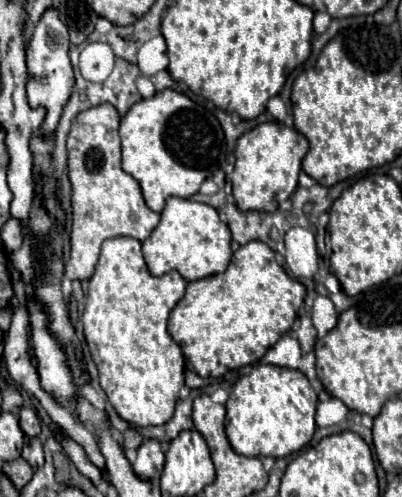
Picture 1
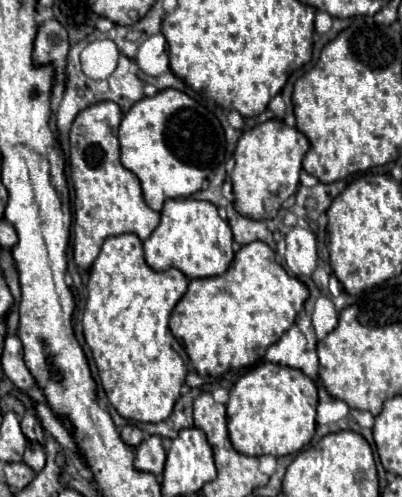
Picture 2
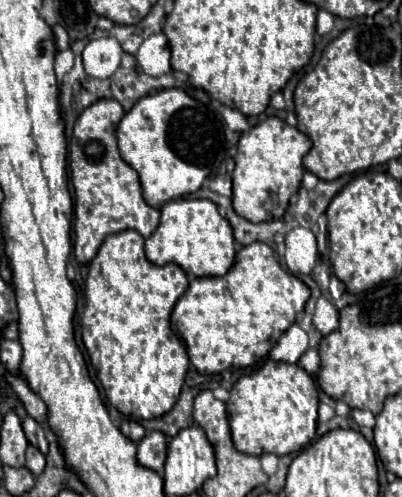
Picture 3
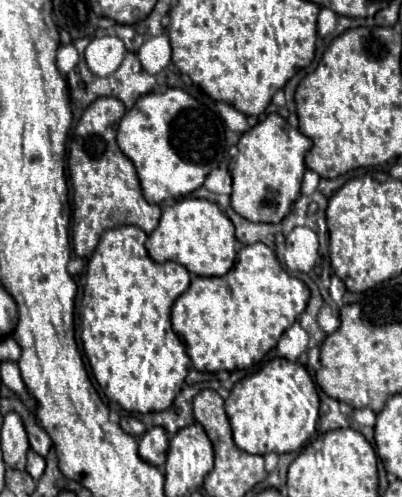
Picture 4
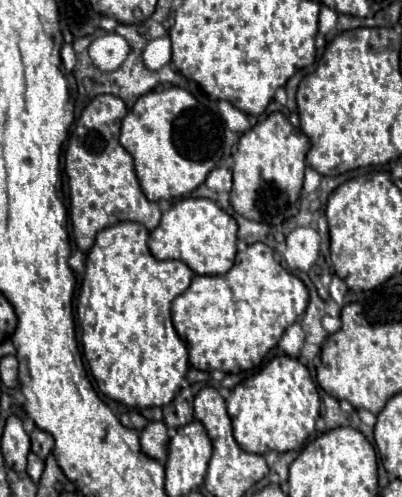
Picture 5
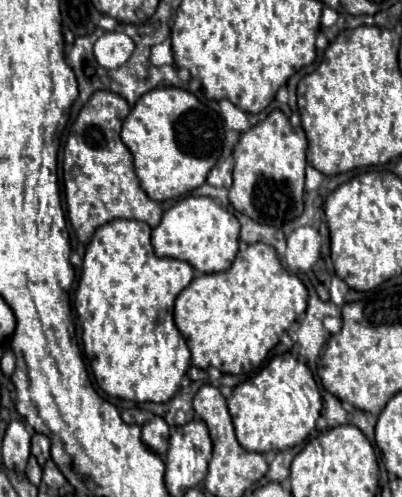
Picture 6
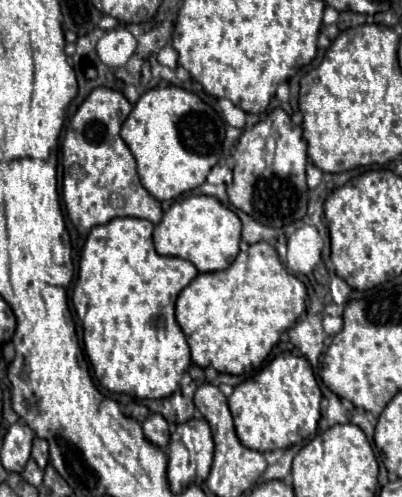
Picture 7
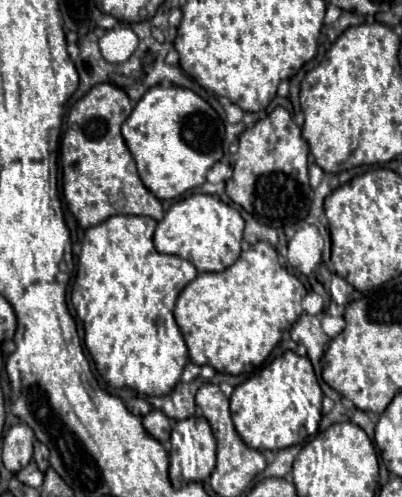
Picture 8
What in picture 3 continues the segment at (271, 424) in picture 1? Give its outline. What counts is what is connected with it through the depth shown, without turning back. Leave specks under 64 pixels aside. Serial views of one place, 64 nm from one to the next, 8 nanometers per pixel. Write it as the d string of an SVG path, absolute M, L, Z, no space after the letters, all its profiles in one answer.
M268 360L258 372L242 376L234 384L226 408L234 446L246 454L292 454L308 446L316 436L318 392L310 374L298 364Z

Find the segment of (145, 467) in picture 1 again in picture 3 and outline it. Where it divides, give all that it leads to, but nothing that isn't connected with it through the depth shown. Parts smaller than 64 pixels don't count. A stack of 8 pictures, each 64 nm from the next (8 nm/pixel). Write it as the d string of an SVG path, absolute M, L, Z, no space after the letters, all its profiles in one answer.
M148 432L144 440L138 442L138 462L162 474L166 462L166 436L162 432Z

